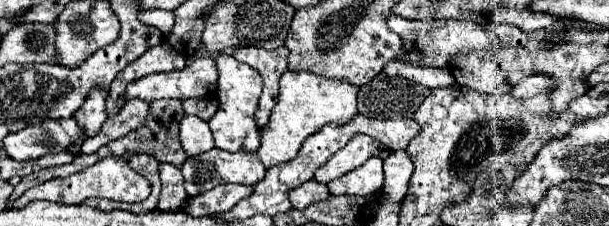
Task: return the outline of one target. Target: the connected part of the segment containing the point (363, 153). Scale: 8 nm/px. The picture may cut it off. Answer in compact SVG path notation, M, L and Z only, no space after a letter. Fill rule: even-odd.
M357 134L351 138L351 142L341 148L339 152L335 152L335 156L331 156L317 172L315 172L315 180L321 184L329 184L331 180L355 170L357 166L365 164L371 156L387 156L387 148L379 142L375 142L369 136Z

